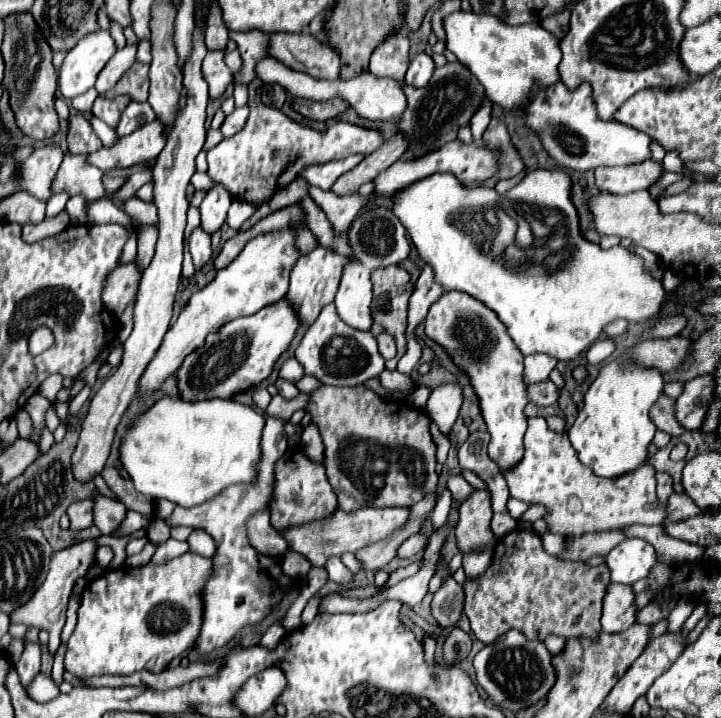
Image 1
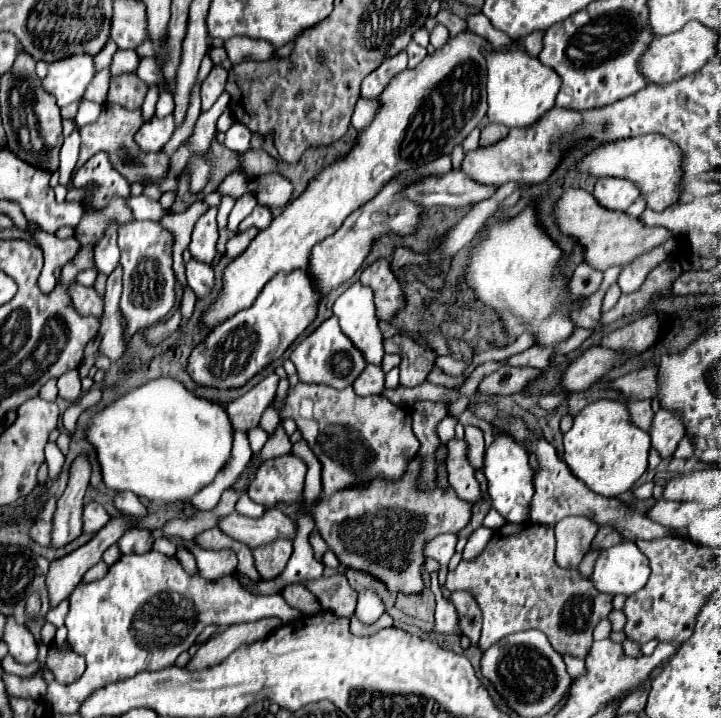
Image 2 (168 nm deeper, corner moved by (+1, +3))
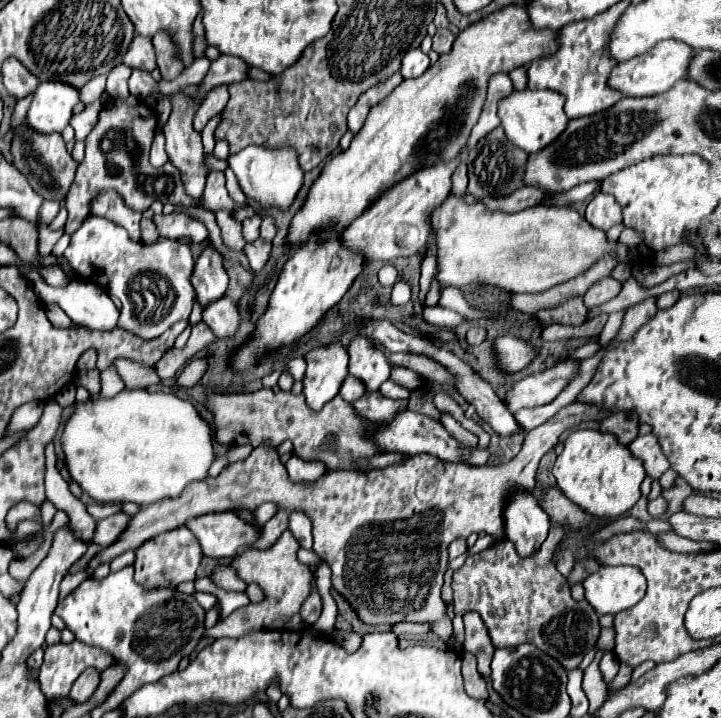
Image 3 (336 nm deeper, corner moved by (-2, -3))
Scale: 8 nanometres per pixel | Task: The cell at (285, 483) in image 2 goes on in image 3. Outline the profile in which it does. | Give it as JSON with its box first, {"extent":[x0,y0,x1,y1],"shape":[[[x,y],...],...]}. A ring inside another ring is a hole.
{"extent":[285,456,325,484],"shape":[[[291,456],[285,464],[291,480],[299,482],[299,484],[313,484],[315,480],[319,480],[319,476],[325,474],[325,464],[323,462],[305,462],[299,456]]]}

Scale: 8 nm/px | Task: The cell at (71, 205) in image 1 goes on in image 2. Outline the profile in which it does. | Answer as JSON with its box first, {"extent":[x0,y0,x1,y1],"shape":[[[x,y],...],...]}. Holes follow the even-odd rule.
{"extent":[94,224,120,276],"shape":[[[110,224],[106,234],[94,246],[94,264],[106,276],[114,272],[120,258],[120,250],[116,246],[116,230],[118,230],[118,224]]]}

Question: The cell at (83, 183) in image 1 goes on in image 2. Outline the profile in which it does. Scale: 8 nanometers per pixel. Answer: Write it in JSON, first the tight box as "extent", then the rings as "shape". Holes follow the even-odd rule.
{"extent":[126,196,166,222],"shape":[[[128,196],[126,198],[128,206],[132,208],[134,212],[134,218],[136,220],[150,220],[150,222],[158,222],[166,216],[166,210],[160,206],[160,202],[152,202],[150,198],[146,196]]]}

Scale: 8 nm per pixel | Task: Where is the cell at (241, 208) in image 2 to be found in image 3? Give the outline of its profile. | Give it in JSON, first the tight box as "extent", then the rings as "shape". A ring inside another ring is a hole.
{"extent":[243,216,261,242],"shape":[[[251,216],[247,220],[243,220],[243,238],[247,242],[253,242],[259,238],[259,224],[261,224],[261,216]]]}

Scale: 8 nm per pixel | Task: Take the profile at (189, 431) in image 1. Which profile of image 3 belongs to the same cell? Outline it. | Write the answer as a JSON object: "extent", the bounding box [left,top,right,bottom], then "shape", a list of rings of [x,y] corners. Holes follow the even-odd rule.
{"extent":[61,388,215,506],"shape":[[[145,388],[123,390],[113,398],[99,398],[95,402],[77,402],[61,442],[69,474],[97,502],[135,502],[147,506],[165,498],[177,498],[187,484],[205,480],[215,462],[213,426],[197,414],[195,406],[175,394],[149,392]]]}

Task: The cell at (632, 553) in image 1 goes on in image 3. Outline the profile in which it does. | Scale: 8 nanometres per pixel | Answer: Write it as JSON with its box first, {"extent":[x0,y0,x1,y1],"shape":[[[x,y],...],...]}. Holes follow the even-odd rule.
{"extent":[583,566,647,614],"shape":[[[603,566],[583,582],[585,598],[599,614],[617,614],[635,606],[647,590],[647,578],[635,566]]]}

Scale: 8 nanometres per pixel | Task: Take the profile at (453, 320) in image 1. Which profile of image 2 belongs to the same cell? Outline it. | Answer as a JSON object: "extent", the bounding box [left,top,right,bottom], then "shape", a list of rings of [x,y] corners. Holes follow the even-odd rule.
{"extent":[484,434,534,524],"shape":[[[496,434],[496,440],[486,452],[484,476],[488,480],[488,494],[492,498],[492,506],[498,510],[498,514],[504,516],[506,522],[512,522],[512,524],[528,522],[530,502],[534,496],[534,486],[532,486],[534,470],[528,464],[526,450],[520,444],[512,442],[512,438]]]}

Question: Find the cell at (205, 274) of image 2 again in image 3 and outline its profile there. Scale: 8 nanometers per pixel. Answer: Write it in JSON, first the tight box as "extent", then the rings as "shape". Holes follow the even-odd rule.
{"extent":[203,296,239,336],"shape":[[[221,296],[203,308],[203,322],[213,330],[215,336],[229,336],[239,324],[239,312],[231,298]]]}

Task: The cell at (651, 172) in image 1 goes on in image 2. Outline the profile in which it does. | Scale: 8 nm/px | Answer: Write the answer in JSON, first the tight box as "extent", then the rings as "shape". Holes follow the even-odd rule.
{"extent":[592,178,638,212],"shape":[[[598,178],[592,196],[600,206],[616,212],[624,212],[638,198],[636,186],[622,178]]]}

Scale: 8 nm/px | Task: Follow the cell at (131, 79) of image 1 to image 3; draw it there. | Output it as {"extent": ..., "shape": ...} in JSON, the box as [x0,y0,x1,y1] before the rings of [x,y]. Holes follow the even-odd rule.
{"extent":[107,64,131,98],"shape":[[[119,64],[115,66],[111,72],[109,72],[109,78],[107,78],[107,92],[111,98],[127,98],[129,96],[129,88],[127,88],[127,80],[129,80],[129,74],[131,74],[131,68],[125,66],[125,64]]]}

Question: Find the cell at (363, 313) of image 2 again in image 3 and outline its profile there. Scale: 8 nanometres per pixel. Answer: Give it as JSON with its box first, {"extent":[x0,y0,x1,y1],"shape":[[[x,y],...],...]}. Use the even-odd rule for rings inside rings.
{"extent":[349,340,389,392],"shape":[[[351,340],[349,352],[349,374],[365,382],[367,392],[379,390],[379,386],[389,380],[389,360],[387,354],[367,340]]]}

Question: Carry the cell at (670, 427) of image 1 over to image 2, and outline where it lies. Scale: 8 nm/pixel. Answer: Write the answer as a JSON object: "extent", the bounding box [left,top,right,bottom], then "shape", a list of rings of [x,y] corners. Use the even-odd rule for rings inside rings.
{"extent":[628,400,652,430],"shape":[[[640,400],[640,402],[630,402],[628,404],[628,414],[630,414],[630,422],[634,426],[638,426],[640,430],[646,430],[652,422],[652,408],[650,408],[650,400]]]}

